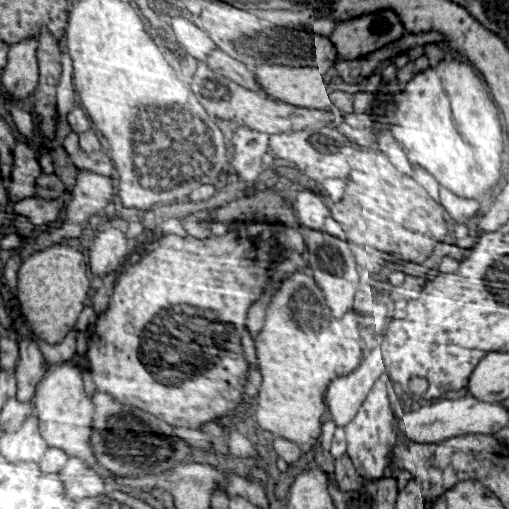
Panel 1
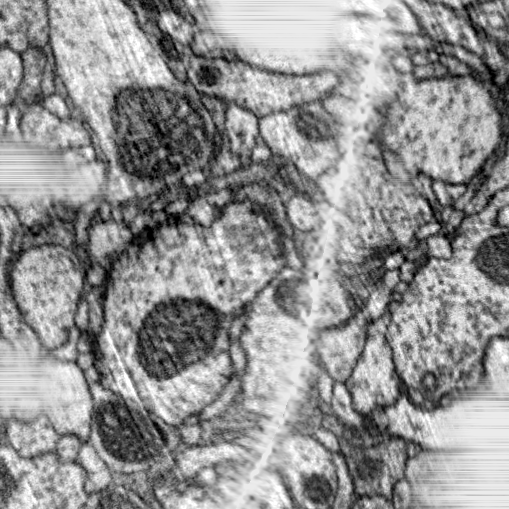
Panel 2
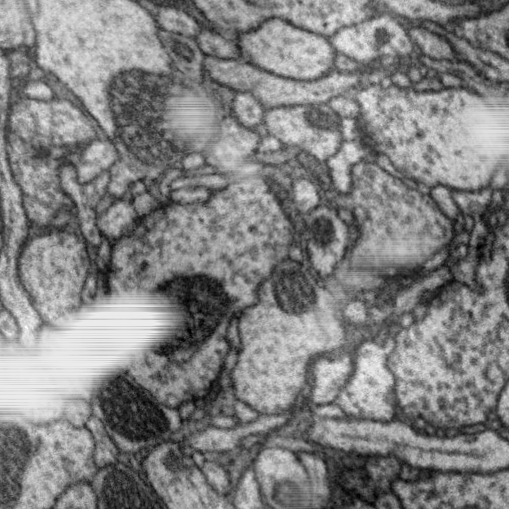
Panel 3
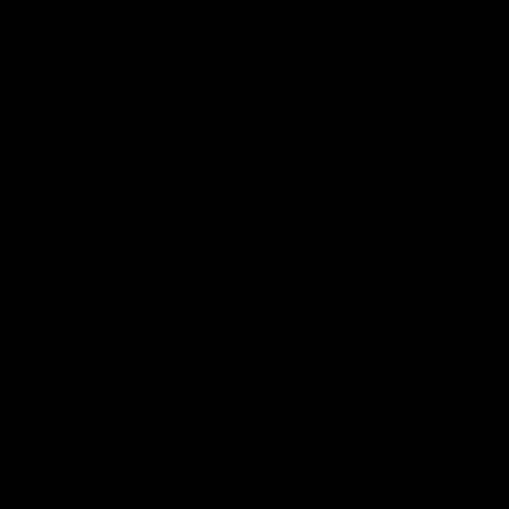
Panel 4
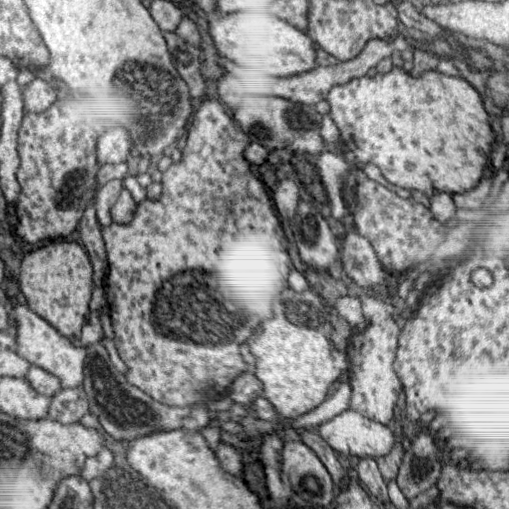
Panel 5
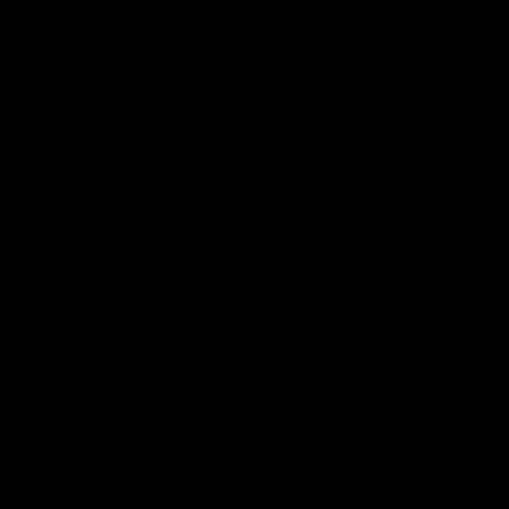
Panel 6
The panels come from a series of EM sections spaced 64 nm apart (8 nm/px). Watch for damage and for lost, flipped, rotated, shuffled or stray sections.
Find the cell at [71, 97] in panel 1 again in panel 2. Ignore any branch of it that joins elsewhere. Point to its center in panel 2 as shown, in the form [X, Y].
[47, 88]

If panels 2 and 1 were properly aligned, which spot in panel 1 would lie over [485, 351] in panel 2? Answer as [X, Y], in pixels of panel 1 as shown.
[480, 362]

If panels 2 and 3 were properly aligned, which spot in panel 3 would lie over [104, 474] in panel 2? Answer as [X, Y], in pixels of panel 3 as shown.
[109, 449]

